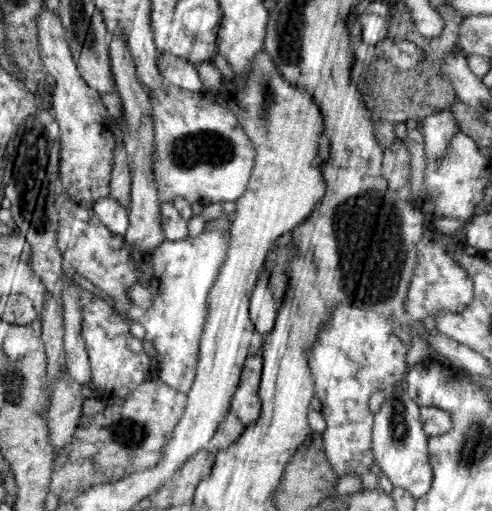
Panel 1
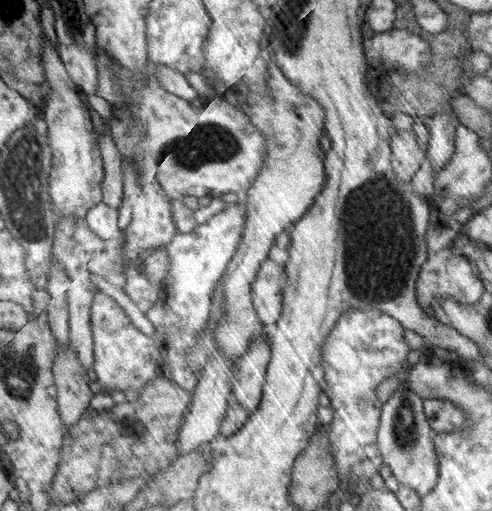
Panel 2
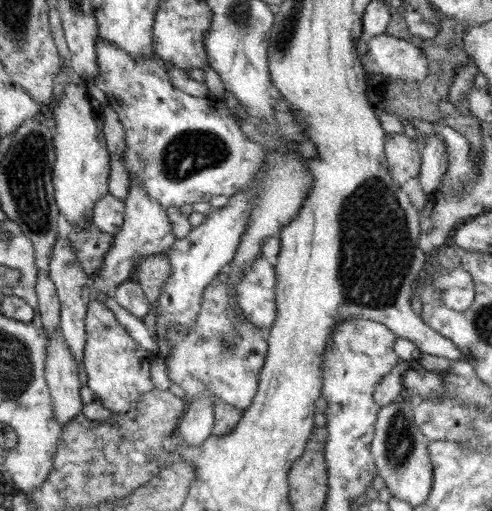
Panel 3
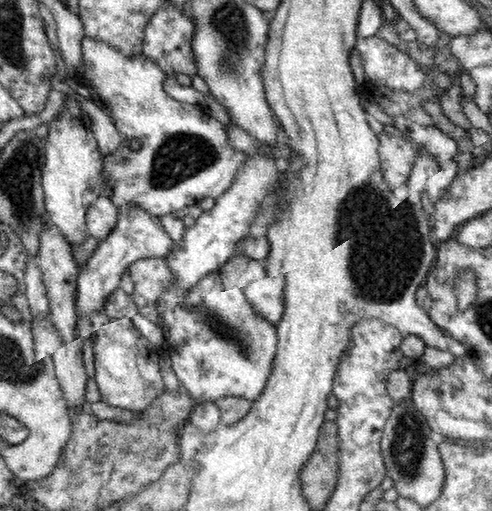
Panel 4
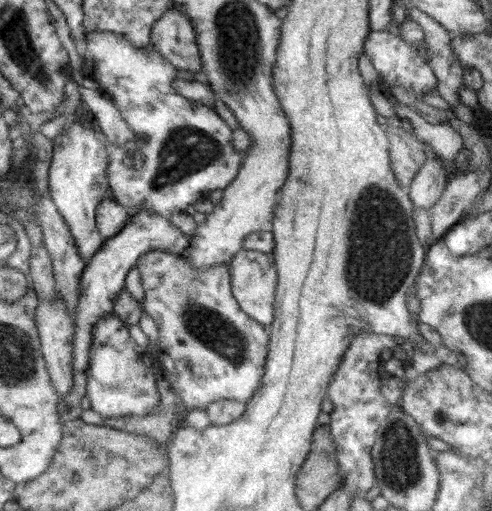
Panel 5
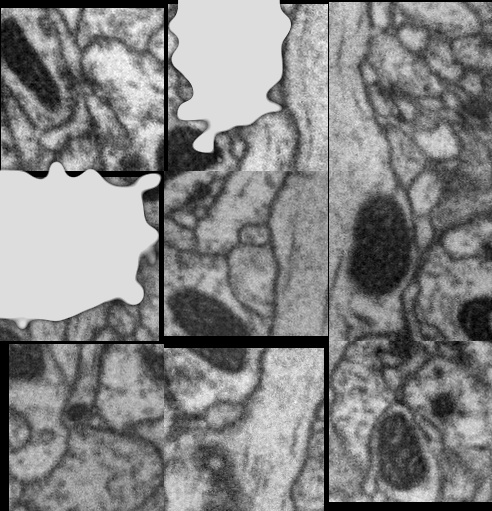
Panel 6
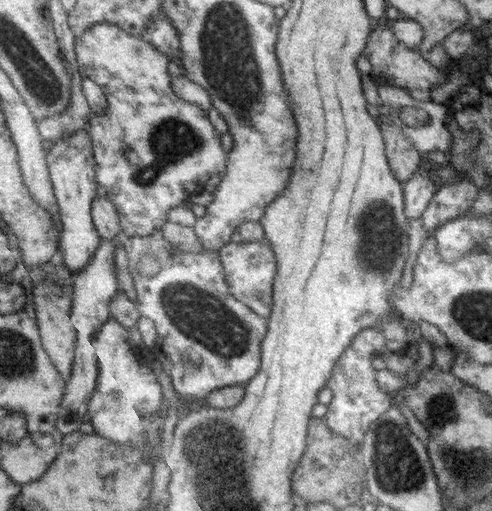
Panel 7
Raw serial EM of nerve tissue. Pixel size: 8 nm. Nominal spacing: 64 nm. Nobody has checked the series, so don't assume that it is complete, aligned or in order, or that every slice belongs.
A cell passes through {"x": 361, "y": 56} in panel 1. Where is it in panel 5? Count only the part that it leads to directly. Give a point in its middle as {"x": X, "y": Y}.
{"x": 398, "y": 64}

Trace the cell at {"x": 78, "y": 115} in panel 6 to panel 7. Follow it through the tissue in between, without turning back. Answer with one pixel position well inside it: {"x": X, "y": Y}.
{"x": 78, "y": 116}

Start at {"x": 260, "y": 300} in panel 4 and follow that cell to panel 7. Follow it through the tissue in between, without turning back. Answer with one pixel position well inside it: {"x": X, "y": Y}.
{"x": 250, "y": 268}

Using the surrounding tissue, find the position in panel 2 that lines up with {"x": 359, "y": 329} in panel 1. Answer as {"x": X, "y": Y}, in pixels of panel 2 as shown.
{"x": 366, "y": 323}

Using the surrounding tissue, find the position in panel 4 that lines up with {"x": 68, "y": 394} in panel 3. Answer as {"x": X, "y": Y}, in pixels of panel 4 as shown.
{"x": 76, "y": 390}

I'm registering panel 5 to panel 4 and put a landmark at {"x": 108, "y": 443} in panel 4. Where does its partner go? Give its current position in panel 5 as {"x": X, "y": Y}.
{"x": 100, "y": 447}

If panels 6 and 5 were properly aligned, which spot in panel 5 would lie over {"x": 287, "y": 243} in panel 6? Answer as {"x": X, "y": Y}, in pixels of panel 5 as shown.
{"x": 287, "y": 248}

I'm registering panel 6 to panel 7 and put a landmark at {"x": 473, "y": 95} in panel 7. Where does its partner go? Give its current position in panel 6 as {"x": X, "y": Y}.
{"x": 478, "y": 103}

